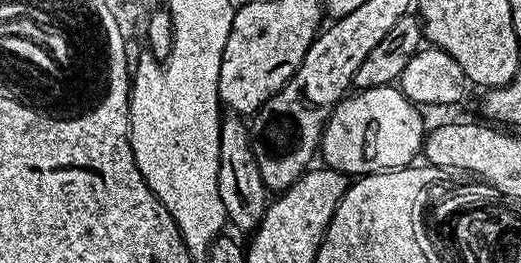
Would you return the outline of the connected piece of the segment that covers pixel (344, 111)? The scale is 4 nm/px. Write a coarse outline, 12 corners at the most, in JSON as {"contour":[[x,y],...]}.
{"contour":[[397,85],[358,90],[322,127],[347,176],[411,165],[423,111]]}

